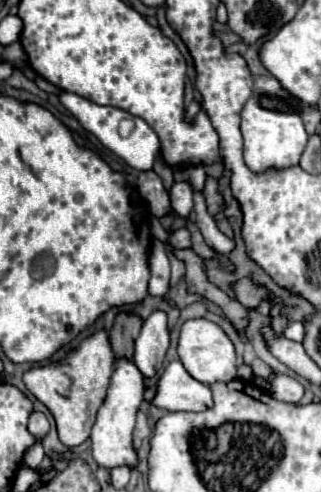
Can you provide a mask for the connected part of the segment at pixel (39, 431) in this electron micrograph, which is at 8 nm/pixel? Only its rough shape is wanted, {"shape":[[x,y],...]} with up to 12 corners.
{"shape":[[33,413],[29,433],[37,441],[47,435],[49,421],[43,413]]}

